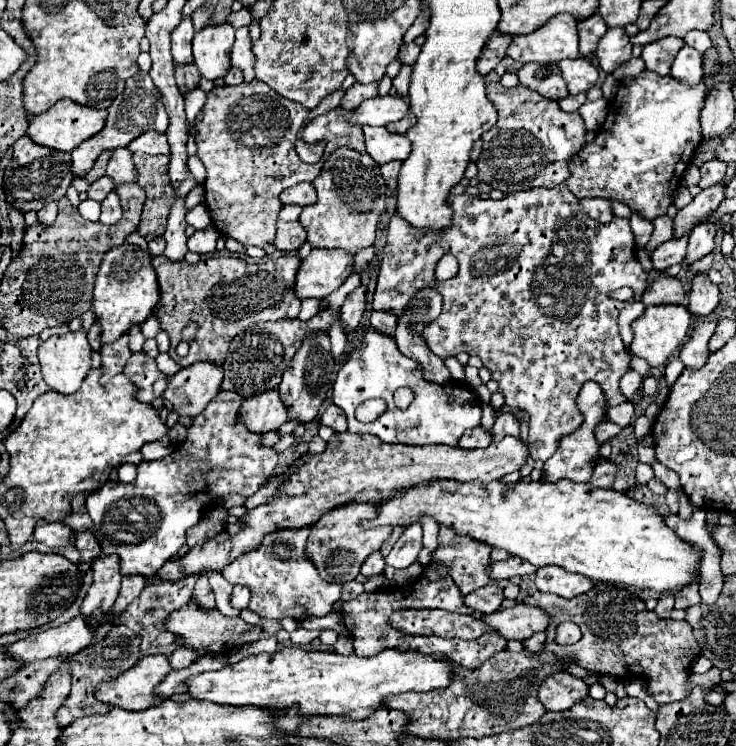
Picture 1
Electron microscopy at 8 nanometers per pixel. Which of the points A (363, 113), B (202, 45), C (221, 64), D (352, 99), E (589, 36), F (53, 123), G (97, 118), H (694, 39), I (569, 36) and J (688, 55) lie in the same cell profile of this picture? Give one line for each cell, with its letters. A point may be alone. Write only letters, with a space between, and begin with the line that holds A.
A
B C
D
E
F G
H
I
J

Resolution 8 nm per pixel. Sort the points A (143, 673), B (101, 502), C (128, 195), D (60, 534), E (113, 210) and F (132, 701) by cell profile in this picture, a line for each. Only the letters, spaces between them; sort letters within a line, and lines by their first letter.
A F
B
C
D
E

